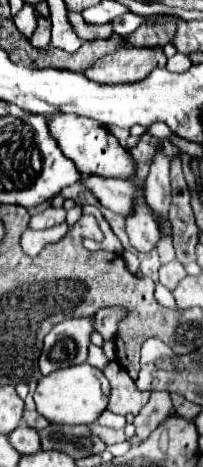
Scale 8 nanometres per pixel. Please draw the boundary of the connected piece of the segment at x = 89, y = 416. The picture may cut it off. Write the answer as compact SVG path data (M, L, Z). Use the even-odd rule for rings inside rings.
M82 363L42 377L34 391L34 401L36 401L36 411L42 417L46 417L50 423L90 425L106 409L108 395L110 395L110 383L104 377L104 373L88 363Z

